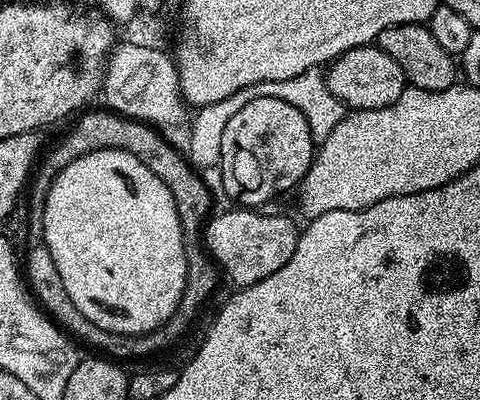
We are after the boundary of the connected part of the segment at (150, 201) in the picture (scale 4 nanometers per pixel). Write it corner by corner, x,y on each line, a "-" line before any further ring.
95,150
78,160
74,160
66,169
57,174
48,189
48,199
44,202
44,233
43,245
50,248
50,256
54,256
54,268
58,268
58,276
62,276
62,285
66,288
66,296
74,300
74,308
82,312
90,324
102,328
111,334
126,334
129,336
147,336
154,330
160,329
168,317
175,312
176,306
182,300
182,292
188,275
186,252
184,251
184,233
178,220
178,208
174,208
174,196
170,196
170,188
142,164
136,156
125,150

